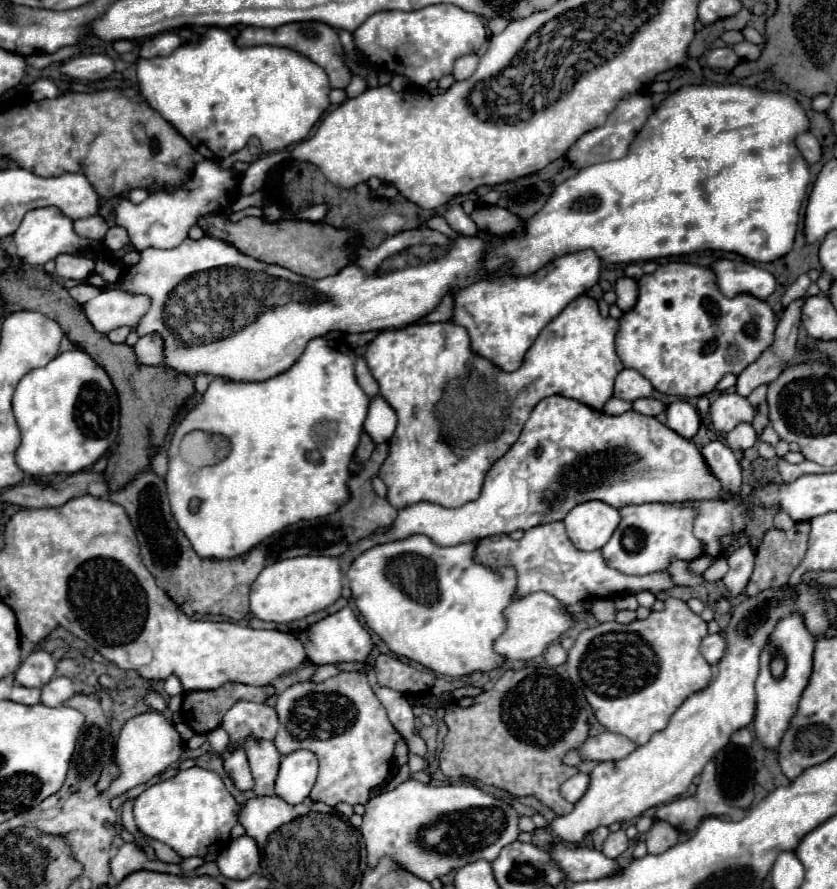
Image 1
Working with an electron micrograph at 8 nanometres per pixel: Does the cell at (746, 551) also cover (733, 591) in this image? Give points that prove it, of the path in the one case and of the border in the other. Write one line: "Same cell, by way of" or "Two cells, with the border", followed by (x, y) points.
Same cell, by way of (742, 576)

